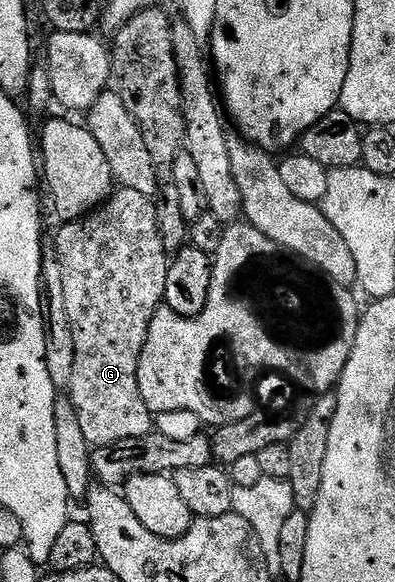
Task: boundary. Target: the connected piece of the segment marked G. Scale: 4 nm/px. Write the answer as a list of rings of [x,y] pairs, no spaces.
[[[121,188],[102,207],[60,227],[55,251],[59,266],[63,266],[63,299],[67,301],[67,318],[71,318],[71,334],[75,334],[75,375],[67,395],[75,406],[75,414],[79,414],[79,427],[93,448],[111,446],[127,438],[143,438],[154,431],[155,416],[143,402],[143,394],[139,394],[139,358],[151,318],[155,318],[165,298],[171,259],[159,234],[157,204],[139,194],[139,190]]]

